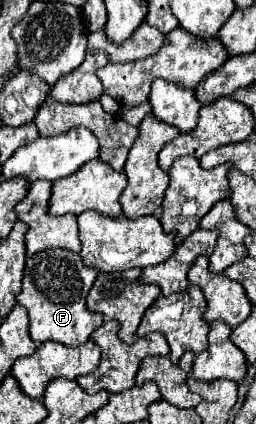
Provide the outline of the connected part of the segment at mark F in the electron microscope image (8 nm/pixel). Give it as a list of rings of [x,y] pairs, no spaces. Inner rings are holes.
[[[46,249],[32,255],[26,261],[22,291],[16,295],[18,305],[26,307],[28,311],[32,341],[58,341],[68,347],[84,345],[94,333],[94,329],[98,329],[104,323],[100,313],[92,313],[86,309],[86,295],[96,277],[98,269],[86,267],[80,255],[74,251]]]

